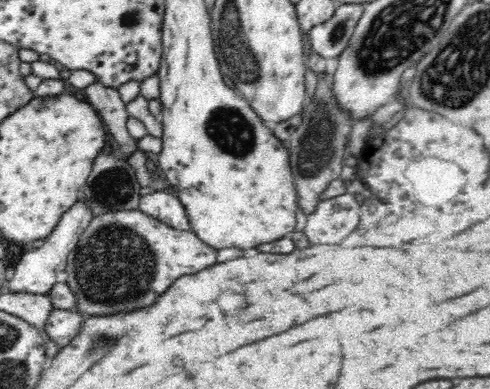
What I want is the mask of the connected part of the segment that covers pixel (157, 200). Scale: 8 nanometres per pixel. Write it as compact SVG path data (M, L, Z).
M170 190L154 191L140 198L139 210L174 229L191 229L184 204Z

